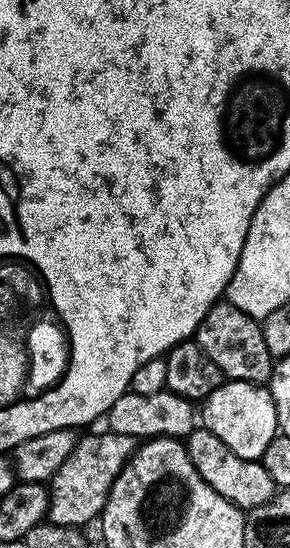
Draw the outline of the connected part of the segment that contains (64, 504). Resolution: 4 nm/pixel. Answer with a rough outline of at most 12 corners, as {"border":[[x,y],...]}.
{"border":[[81,435],[50,481],[47,519],[80,528],[104,510],[137,437]]}

